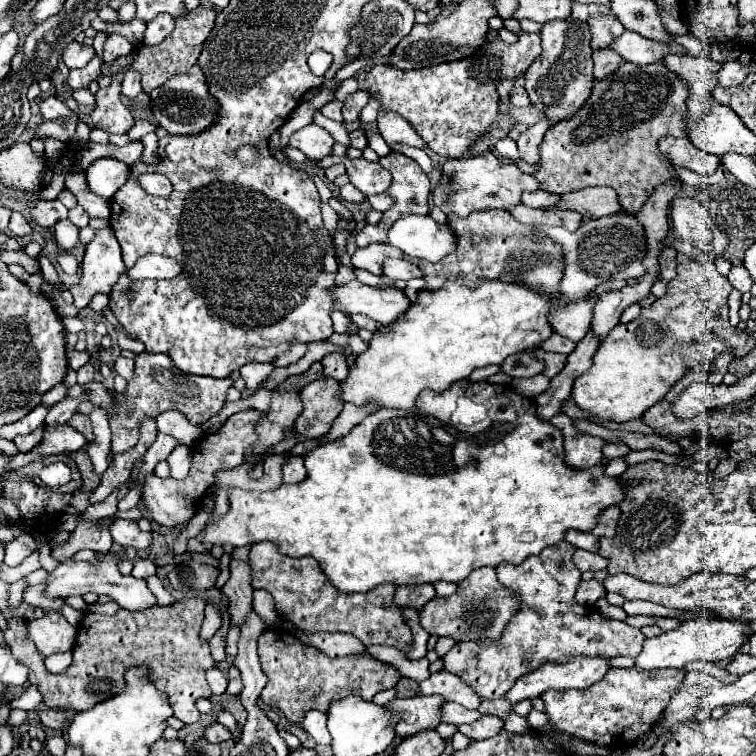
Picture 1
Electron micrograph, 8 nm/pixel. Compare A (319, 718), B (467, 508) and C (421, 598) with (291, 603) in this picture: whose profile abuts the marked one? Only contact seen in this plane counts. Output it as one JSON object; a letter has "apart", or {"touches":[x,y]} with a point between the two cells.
{"A":"apart","B":{"touches":[321,569]},"C":{"touches":[394,600]}}

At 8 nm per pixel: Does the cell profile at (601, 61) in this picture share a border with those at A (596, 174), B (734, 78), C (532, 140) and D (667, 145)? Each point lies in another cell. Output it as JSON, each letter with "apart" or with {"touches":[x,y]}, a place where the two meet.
{"A":{"touches":[611,73]},"B":"apart","C":"apart","D":"apart"}

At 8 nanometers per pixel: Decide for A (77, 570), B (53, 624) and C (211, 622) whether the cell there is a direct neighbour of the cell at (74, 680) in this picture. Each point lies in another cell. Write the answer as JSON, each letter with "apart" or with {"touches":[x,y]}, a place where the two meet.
{"A":{"touches":[137,610]},"B":{"touches":[33,641]},"C":{"touches":[201,625]}}

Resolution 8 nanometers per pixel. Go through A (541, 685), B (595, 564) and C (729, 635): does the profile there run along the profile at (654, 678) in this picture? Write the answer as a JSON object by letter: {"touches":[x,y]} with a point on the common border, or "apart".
{"A":{"touches":[576,688]},"B":"apart","C":{"touches":[658,668]}}

